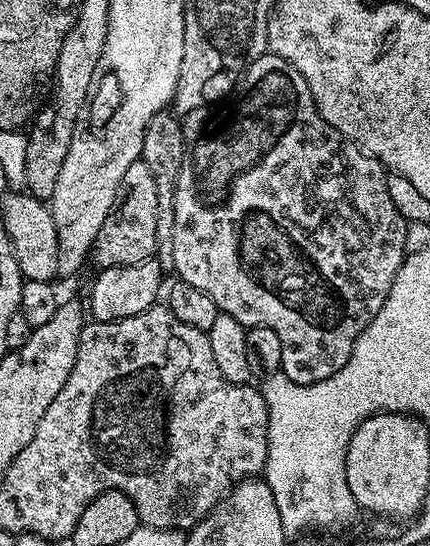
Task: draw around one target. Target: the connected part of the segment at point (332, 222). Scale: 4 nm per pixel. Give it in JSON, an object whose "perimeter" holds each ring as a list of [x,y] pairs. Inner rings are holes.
{"perimeter":[[[267,51],[259,59],[250,61],[249,67],[245,70],[235,92],[222,105],[225,106],[214,115],[213,122],[206,127],[206,137],[201,137],[194,145],[192,142],[188,146],[185,162],[179,171],[179,183],[175,191],[175,235],[173,236],[175,251],[173,252],[172,272],[174,274],[177,273],[176,276],[180,280],[191,283],[191,287],[199,287],[199,291],[204,291],[207,295],[211,295],[211,299],[215,299],[218,310],[231,315],[235,319],[239,319],[241,325],[246,327],[271,327],[271,331],[275,331],[275,335],[279,335],[279,343],[283,343],[281,372],[285,373],[287,379],[291,379],[296,385],[319,383],[320,380],[327,379],[328,376],[340,371],[343,365],[347,363],[347,359],[351,359],[351,351],[355,347],[359,335],[369,326],[375,314],[381,310],[385,296],[391,291],[391,283],[407,256],[407,248],[405,249],[405,229],[407,230],[407,223],[403,219],[403,215],[399,215],[399,210],[395,207],[395,202],[392,201],[391,194],[387,191],[387,170],[385,166],[377,158],[370,157],[361,146],[354,145],[349,138],[344,137],[339,131],[335,131],[335,127],[331,127],[331,123],[327,123],[327,119],[323,119],[323,115],[319,115],[319,111],[315,107],[315,99],[303,79],[303,75],[299,75],[296,67],[284,61],[282,57],[276,57],[273,53]]]}

